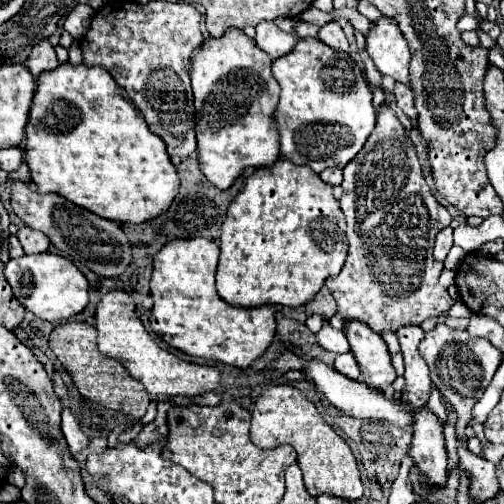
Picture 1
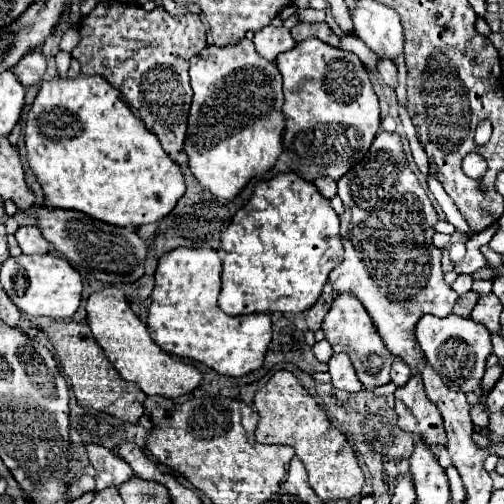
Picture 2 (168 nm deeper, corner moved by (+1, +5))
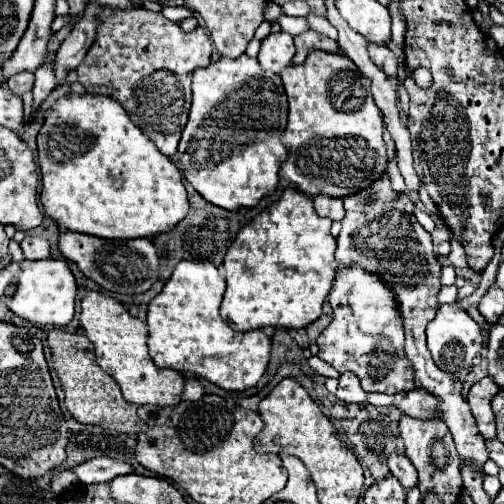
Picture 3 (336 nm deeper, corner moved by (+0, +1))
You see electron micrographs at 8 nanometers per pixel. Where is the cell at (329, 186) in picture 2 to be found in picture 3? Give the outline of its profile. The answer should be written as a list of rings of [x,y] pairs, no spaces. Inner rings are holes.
[[[317,194],[313,198],[315,210],[319,216],[327,216],[331,220],[341,220],[343,218],[343,202],[337,198],[325,198],[325,194]]]

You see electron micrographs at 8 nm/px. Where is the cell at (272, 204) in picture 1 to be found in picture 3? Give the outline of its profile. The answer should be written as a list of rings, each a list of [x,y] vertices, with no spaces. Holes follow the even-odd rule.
[[[285,188],[277,202],[271,202],[237,232],[237,238],[223,258],[227,290],[221,302],[221,316],[233,330],[247,332],[263,326],[305,328],[321,316],[321,306],[339,270],[335,262],[337,240],[331,234],[331,220],[317,216],[311,202],[313,200],[307,198],[301,190]]]

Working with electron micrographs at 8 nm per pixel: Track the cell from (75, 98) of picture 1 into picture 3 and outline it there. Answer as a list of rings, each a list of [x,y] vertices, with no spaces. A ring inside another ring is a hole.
[[[89,92],[59,98],[45,112],[43,126],[37,134],[37,148],[43,182],[41,204],[45,214],[65,230],[111,240],[153,238],[155,234],[169,232],[189,210],[181,170],[157,150],[157,146],[131,122],[129,114],[113,98]]]

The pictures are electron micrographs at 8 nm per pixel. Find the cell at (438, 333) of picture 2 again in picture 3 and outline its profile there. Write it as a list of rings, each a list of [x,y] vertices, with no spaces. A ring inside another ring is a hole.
[[[443,304],[443,306],[439,306],[437,316],[427,324],[427,348],[433,354],[435,364],[443,372],[451,374],[459,382],[465,382],[465,378],[469,376],[469,368],[471,368],[473,358],[483,348],[481,328],[465,310],[457,308],[455,304]]]

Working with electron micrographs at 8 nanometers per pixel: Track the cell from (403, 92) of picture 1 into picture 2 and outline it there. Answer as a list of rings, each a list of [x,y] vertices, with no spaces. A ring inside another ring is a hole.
[[[380,58],[378,72],[380,72],[380,76],[384,78],[384,82],[390,88],[396,88],[396,84],[398,84],[398,80],[396,80],[396,66],[394,66],[394,62],[390,58]]]

